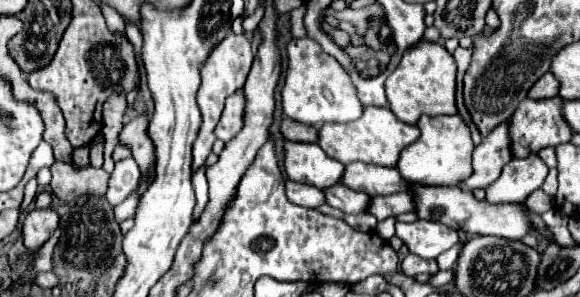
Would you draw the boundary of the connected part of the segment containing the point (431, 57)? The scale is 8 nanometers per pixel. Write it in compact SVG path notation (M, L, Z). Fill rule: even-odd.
M419 40L403 54L399 66L393 70L393 74L385 82L389 108L405 124L417 124L421 114L427 114L427 116L457 114L455 72L457 72L455 60L441 44Z

